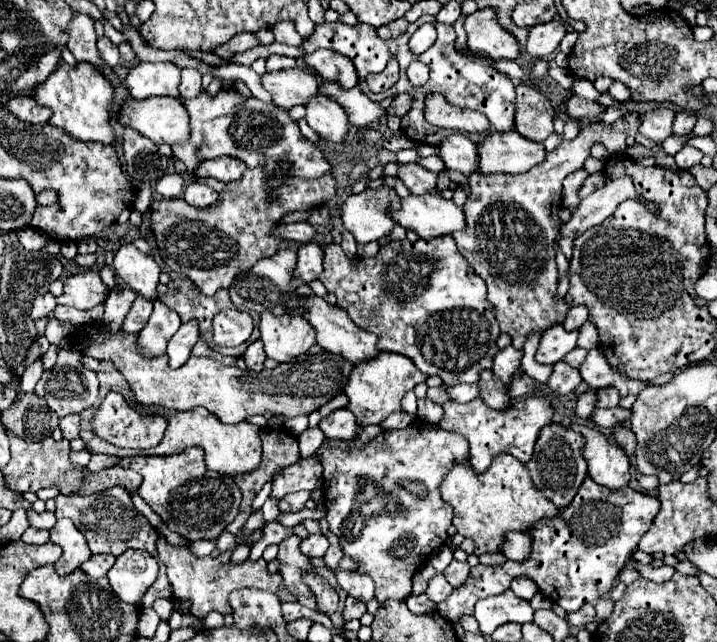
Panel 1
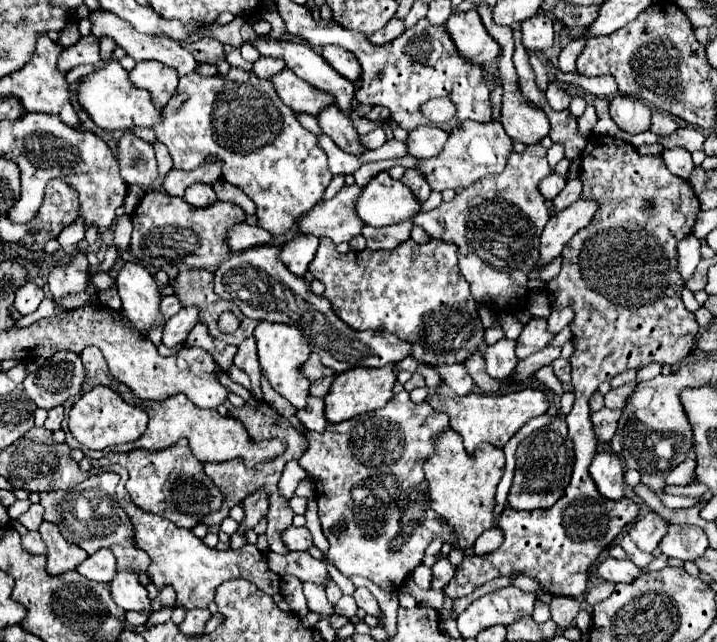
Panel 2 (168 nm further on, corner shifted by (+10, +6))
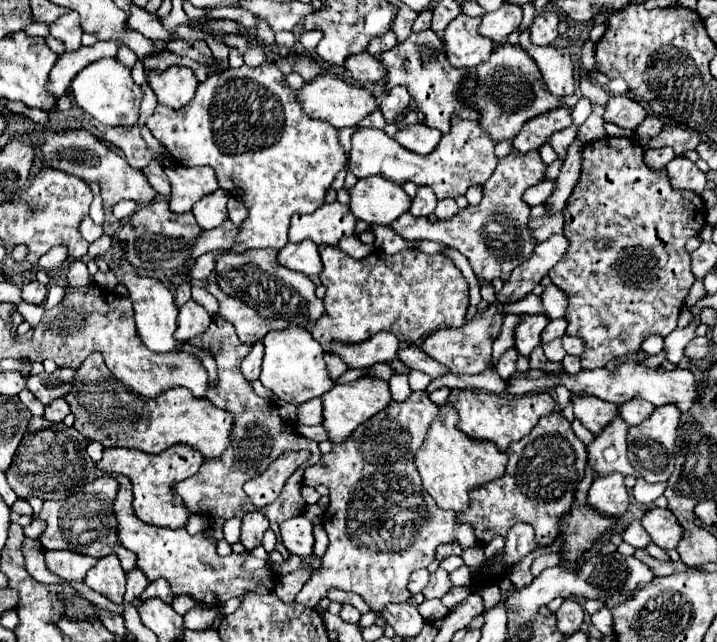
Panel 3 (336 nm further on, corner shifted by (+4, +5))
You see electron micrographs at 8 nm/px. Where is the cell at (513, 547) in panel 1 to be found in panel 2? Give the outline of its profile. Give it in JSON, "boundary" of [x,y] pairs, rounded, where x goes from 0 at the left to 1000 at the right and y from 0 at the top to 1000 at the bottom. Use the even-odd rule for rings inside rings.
{"boundary":[[[682,822],[679,829],[671,832],[671,838],[665,838],[660,860],[662,860],[665,866],[685,863],[685,860],[696,857],[699,847],[702,847],[702,826],[699,826],[699,822]]]}

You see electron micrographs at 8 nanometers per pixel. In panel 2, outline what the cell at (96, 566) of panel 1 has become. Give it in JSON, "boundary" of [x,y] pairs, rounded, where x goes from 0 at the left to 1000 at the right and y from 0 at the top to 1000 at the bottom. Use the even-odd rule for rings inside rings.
{"boundary":[[[135,857],[107,882],[107,891],[132,907],[155,907],[160,894],[160,866],[152,857]]]}

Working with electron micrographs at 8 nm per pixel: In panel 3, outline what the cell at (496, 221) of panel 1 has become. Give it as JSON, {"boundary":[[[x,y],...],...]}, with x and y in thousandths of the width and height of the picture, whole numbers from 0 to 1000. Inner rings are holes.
{"boundary":[[[713,232],[713,238],[696,251],[690,269],[682,276],[682,282],[674,291],[674,310],[665,322],[651,322],[640,329],[629,341],[609,341],[601,347],[598,341],[579,341],[570,332],[562,332],[556,341],[551,341],[543,354],[570,375],[584,372],[601,372],[621,379],[632,388],[637,388],[643,397],[651,400],[654,413],[660,416],[662,428],[679,438],[688,438],[690,431],[699,431],[702,438],[710,435],[713,422],[735,407],[741,400],[741,391],[746,388],[746,375],[741,369],[741,360],[735,357],[741,322],[729,316],[727,304],[741,291],[757,282],[760,254],[755,251],[755,241],[749,235],[727,238],[721,232]]]}

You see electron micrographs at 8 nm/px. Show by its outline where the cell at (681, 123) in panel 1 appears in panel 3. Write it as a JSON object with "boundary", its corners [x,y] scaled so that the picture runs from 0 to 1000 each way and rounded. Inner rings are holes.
{"boundary":[[[914,179],[902,182],[902,185],[886,201],[886,207],[888,207],[888,213],[891,213],[891,226],[894,226],[897,232],[905,232],[905,217],[916,213],[916,210],[922,207],[922,198],[925,198],[925,188],[922,188],[919,182],[914,182]]]}

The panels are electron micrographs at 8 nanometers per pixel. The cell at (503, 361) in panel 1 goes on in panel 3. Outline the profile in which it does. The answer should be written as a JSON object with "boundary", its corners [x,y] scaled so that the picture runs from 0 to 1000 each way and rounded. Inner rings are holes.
{"boundary":[[[707,544],[707,547],[702,550],[702,556],[696,559],[693,572],[690,572],[699,590],[710,590],[710,587],[721,578],[718,562],[721,562],[721,547],[718,547],[718,544]]]}

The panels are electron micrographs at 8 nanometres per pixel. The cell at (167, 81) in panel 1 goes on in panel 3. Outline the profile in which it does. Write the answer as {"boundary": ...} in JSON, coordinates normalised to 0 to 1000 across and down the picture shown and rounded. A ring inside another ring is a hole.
{"boundary":[[[250,101],[236,104],[225,117],[213,114],[208,117],[205,126],[213,136],[222,160],[244,167],[244,170],[258,167],[269,154],[278,132],[269,111],[264,104],[250,104]]]}

